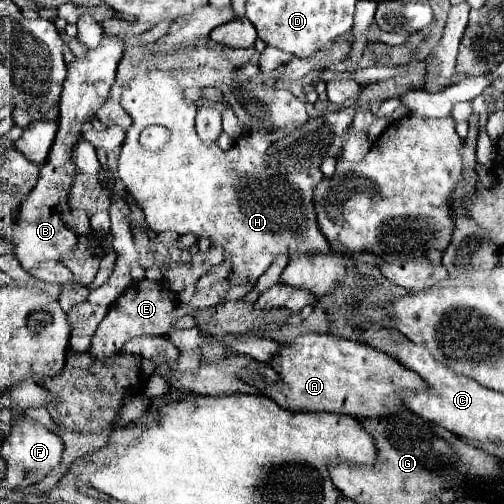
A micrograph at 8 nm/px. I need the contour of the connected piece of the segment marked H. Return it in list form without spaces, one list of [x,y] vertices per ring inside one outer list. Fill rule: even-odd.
[[[164,71],[134,79],[122,93],[122,107],[134,123],[120,151],[118,175],[142,207],[152,231],[192,233],[222,247],[226,261],[232,265],[228,277],[232,285],[256,281],[280,253],[312,255],[312,241],[318,241],[314,187],[322,179],[320,169],[292,177],[272,177],[264,165],[266,149],[298,129],[294,128],[298,121],[292,119],[302,119],[302,111],[292,113],[292,107],[288,107],[288,113],[282,113],[282,121],[290,127],[288,131],[246,133],[228,151],[222,151],[216,143],[204,143],[198,137],[194,129],[196,103],[186,101],[184,89]],[[148,125],[164,125],[172,131],[172,139],[164,149],[146,151],[140,147],[138,135]]]

